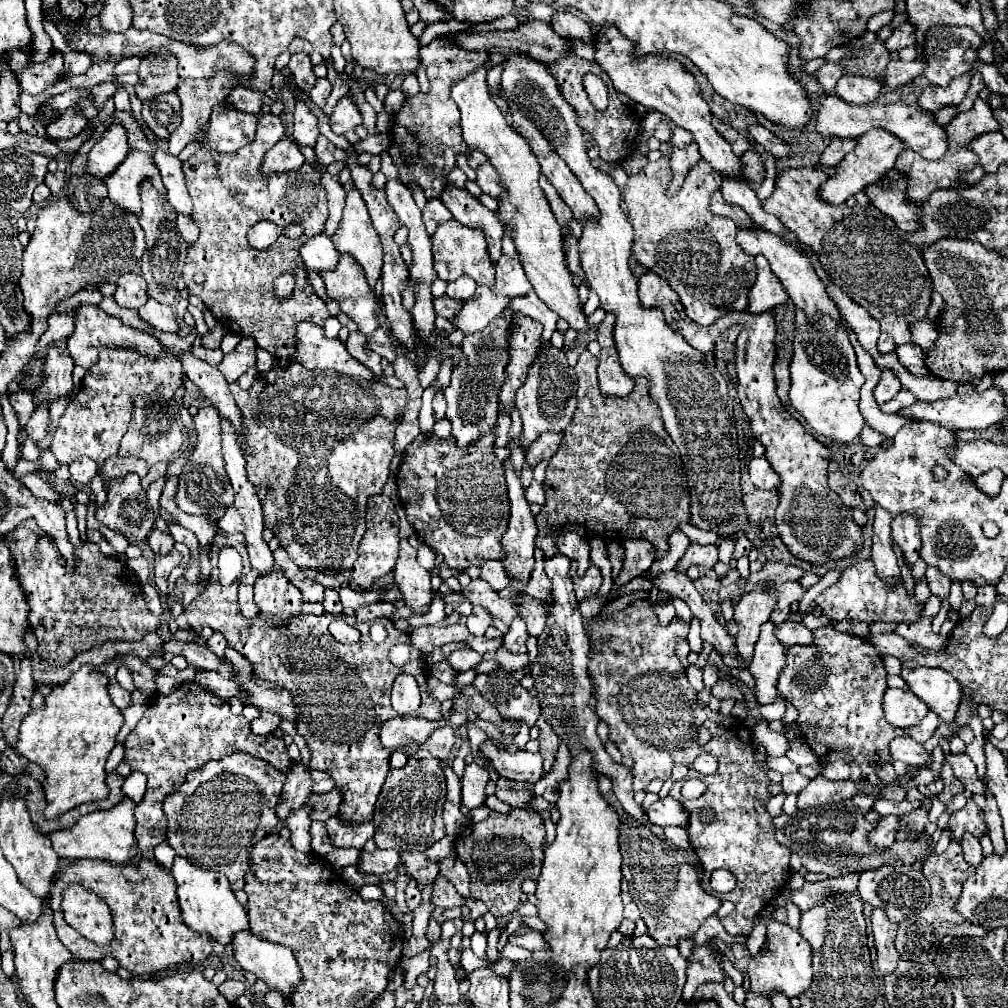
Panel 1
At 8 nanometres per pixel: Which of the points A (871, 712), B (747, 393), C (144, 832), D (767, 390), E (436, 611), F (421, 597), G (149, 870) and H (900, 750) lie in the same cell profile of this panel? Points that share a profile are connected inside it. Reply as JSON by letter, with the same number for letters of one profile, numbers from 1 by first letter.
{"A":1,"B":2,"C":3,"D":2,"E":4,"F":5,"G":6,"H":7}

